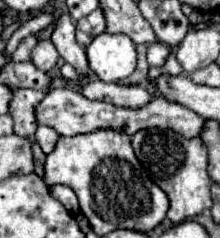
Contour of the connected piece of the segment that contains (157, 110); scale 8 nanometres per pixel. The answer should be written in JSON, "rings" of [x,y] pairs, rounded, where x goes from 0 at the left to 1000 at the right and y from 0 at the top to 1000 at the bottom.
{"rings":[[[227,374],[209,408],[164,441],[155,458],[164,517],[236,534],[264,567],[355,567],[355,559],[409,559],[427,542],[536,542],[564,550],[573,567],[609,567],[627,542],[682,542],[682,534],[727,534],[727,542],[791,542],[827,576],[900,576],[927,500],[900,492],[882,466],[764,424],[727,391],[700,391],[682,433],[627,458],[591,450],[527,450],[473,424],[409,424],[373,408],[355,382],[327,374]]]}

